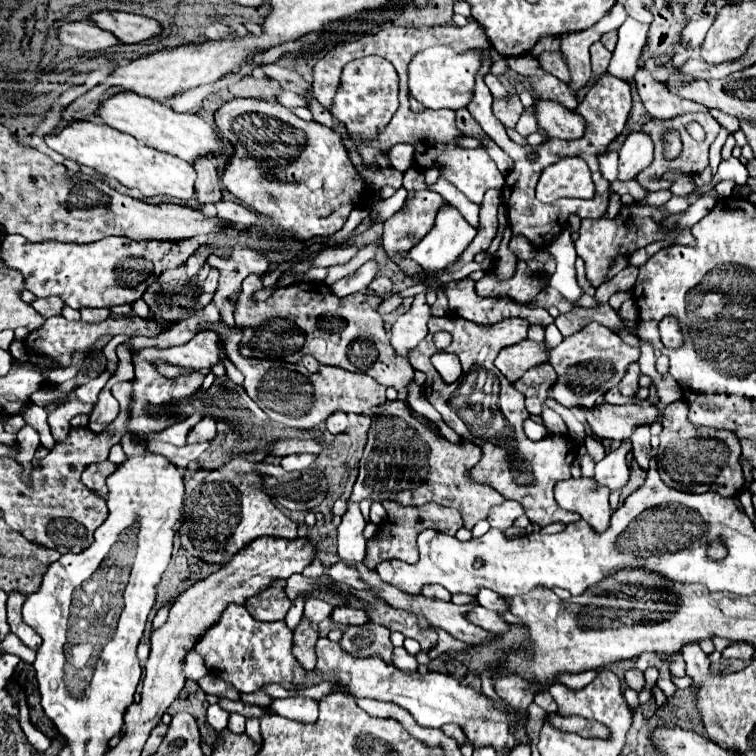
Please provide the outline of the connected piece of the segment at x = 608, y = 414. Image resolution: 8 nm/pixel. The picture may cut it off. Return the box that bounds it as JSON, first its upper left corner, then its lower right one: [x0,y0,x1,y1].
[584,402,664,442]

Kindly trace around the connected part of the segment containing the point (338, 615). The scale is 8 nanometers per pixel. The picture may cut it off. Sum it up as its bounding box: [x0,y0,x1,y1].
[332,606,370,626]

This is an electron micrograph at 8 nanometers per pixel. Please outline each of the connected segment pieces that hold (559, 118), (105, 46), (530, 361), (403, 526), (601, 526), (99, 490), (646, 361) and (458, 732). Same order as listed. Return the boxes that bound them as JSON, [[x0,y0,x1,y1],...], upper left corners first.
[[536,100,586,140],[60,22,122,54],[498,340,550,382],[364,500,464,570],[554,478,610,532],[82,460,116,498],[638,340,656,376],[440,724,466,746]]

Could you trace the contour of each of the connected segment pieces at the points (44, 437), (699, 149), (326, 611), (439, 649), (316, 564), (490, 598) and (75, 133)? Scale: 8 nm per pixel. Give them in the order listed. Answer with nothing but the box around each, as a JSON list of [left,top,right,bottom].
[[22,404,56,450],[636,111,720,192],[304,598,333,622],[430,628,472,660],[302,558,326,578],[476,588,508,612],[46,124,196,200]]

